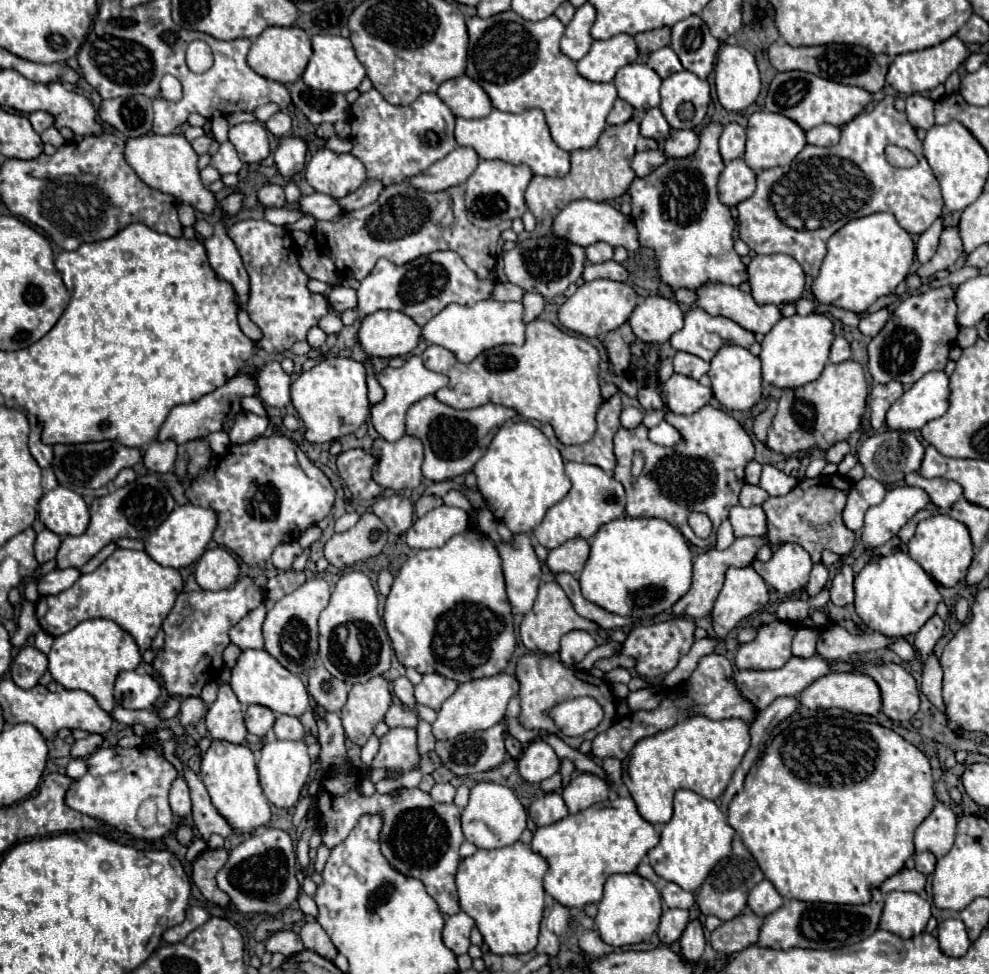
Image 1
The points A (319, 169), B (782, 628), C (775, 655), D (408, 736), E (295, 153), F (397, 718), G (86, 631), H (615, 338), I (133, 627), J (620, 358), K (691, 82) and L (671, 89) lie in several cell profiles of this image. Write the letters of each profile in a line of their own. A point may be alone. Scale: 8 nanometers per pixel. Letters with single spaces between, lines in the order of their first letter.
A
B C
D
E
F
G
H J
I
K L

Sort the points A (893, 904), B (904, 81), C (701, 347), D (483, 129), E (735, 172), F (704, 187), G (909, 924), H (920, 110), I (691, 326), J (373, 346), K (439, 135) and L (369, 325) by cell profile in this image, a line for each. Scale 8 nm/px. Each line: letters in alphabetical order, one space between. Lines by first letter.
A G
B
C I
D
E
F
H
J L
K

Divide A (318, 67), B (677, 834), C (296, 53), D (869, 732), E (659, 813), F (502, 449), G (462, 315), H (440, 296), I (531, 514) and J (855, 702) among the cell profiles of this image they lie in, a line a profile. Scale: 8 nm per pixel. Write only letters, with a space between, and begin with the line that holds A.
A
B
C
D
E
F I
G
H
J

